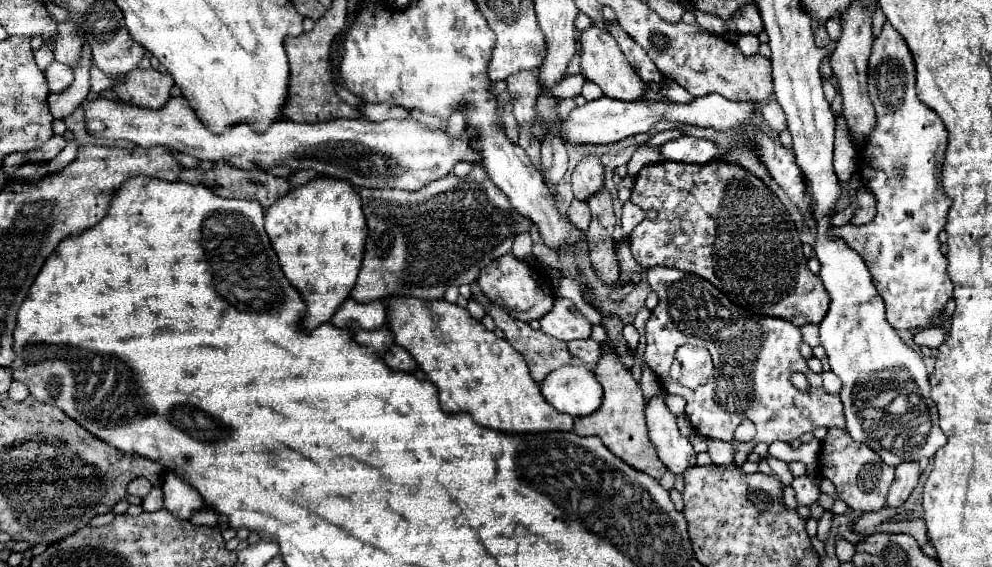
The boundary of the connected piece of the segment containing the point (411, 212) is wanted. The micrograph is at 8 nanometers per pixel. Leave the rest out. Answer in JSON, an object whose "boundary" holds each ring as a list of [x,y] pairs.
{"boundary":[[[476,164],[469,175],[457,177],[449,173],[439,181],[419,189],[419,191],[401,191],[401,189],[357,189],[363,213],[369,227],[369,247],[365,241],[365,257],[357,277],[357,283],[351,291],[351,297],[357,303],[369,303],[389,297],[417,297],[425,301],[441,299],[449,285],[463,285],[477,281],[483,267],[491,261],[511,253],[513,239],[529,231],[533,225],[519,217],[511,209],[507,197],[499,189],[487,189],[487,173]]]}

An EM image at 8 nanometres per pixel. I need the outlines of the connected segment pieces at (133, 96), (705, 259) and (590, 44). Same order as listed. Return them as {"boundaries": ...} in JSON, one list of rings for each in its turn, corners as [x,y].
{"boundaries":[[[[135,69],[125,75],[123,83],[115,85],[115,95],[125,101],[147,109],[163,109],[171,99],[171,87],[175,85],[169,73],[159,73],[155,69]]],[[[659,161],[641,169],[631,201],[643,211],[655,211],[655,219],[643,219],[631,233],[631,253],[643,267],[675,267],[687,273],[707,277],[735,305],[763,317],[779,317],[797,327],[807,323],[819,325],[829,309],[829,295],[823,281],[807,269],[801,251],[799,233],[783,203],[749,171],[715,161],[715,165],[691,165],[677,161]]],[[[589,27],[587,31],[581,33],[581,43],[583,43],[583,55],[581,55],[581,73],[591,79],[593,83],[597,83],[603,91],[605,97],[611,99],[619,99],[619,101],[639,101],[645,99],[645,89],[647,85],[643,83],[643,79],[635,73],[635,69],[629,65],[629,61],[625,59],[625,55],[621,53],[617,41],[609,35],[603,33],[601,29]]]]}

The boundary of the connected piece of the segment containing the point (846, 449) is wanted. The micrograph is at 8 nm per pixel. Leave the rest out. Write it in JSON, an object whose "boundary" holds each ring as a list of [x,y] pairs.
{"boundary":[[[831,427],[827,431],[827,437],[821,443],[817,467],[819,467],[819,473],[835,485],[837,495],[853,511],[879,511],[885,505],[887,491],[895,477],[893,467],[885,465],[875,451],[871,451],[865,443],[853,441],[849,431],[839,427]]]}

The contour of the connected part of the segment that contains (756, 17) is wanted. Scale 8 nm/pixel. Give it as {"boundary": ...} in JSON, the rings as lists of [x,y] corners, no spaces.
{"boundary":[[[749,5],[741,15],[735,15],[733,23],[741,35],[759,35],[763,31],[763,19],[755,5]]]}

